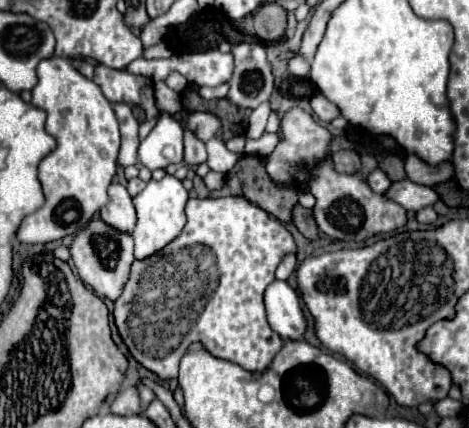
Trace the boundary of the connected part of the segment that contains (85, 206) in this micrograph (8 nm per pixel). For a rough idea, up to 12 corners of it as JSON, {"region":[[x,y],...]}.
{"region":[[69,59],[37,65],[31,103],[57,149],[17,239],[79,233],[109,201],[113,105]]}

